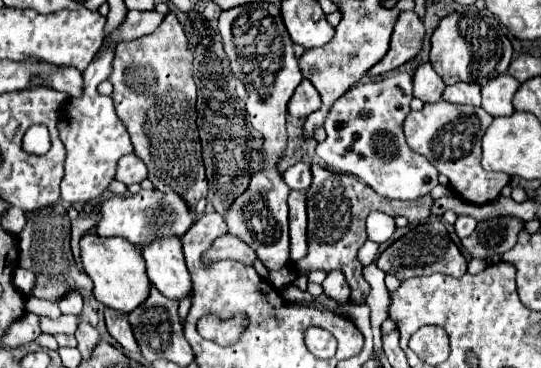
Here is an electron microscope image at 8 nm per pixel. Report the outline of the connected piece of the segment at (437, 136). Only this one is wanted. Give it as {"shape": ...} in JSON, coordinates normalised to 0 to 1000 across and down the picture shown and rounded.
{"shape":[[[815,269],[808,280],[786,280],[778,302],[760,302],[745,329],[745,361],[752,394],[789,427],[808,465],[830,486],[834,519],[845,535],[878,557],[896,557],[915,541],[945,486],[937,470],[911,470],[889,454],[889,378],[908,329],[911,318],[889,291],[837,285]]]}

